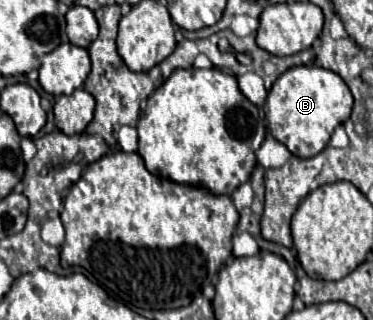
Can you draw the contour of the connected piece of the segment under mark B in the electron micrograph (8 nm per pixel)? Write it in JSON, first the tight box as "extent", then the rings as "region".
{"extent":[263,67,353,157],"region":[[[293,67],[287,69],[271,87],[263,111],[267,128],[277,141],[283,141],[287,149],[297,157],[315,157],[321,153],[335,127],[345,123],[353,109],[353,95],[345,81],[323,67]]]}

